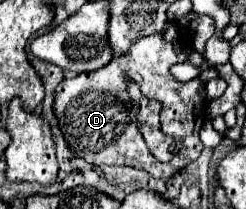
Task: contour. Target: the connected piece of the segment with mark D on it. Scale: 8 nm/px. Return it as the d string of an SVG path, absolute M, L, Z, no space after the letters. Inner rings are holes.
M189 29L179 31L179 43L183 47L183 53L175 53L173 47L161 39L161 33L143 37L131 45L131 51L127 55L113 57L109 65L93 73L79 73L77 77L65 77L57 85L53 113L59 121L59 129L73 155L79 155L81 159L93 165L129 165L135 169L143 169L153 177L163 177L163 179L173 177L177 171L185 169L185 165L193 163L201 155L203 145L199 141L199 129L205 121L205 109L207 109L207 103L197 95L201 81L191 79L189 83L181 83L169 71L173 63L183 63L187 59L185 45L191 43ZM125 77L131 77L139 85L145 97L161 102L162 131L183 141L183 147L174 154L171 161L161 163L149 153L137 129L137 113L135 113L137 107L129 103Z

